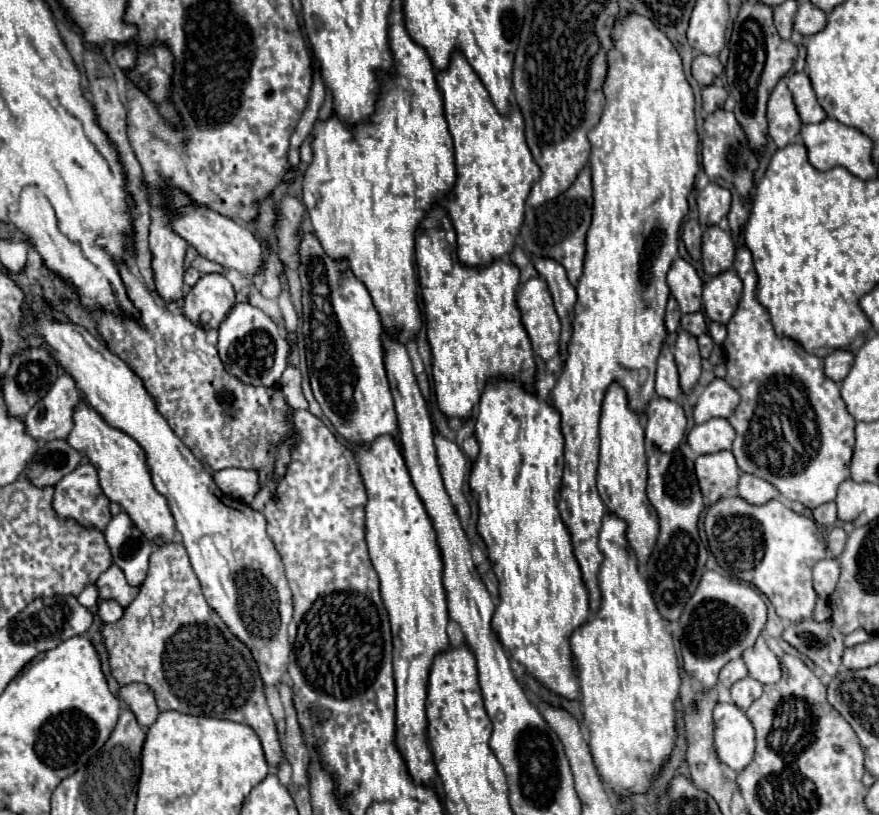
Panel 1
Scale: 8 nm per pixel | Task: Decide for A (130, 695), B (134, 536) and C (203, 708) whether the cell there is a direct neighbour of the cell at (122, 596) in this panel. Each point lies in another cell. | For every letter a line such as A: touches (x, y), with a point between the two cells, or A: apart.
A: apart
B: touches (124, 575)
C: touches (134, 598)

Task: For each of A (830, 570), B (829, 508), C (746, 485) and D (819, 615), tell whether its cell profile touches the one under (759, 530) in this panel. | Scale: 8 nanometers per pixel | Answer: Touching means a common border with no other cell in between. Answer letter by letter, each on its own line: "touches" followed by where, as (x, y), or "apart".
A: touches (812, 576)
B: touches (815, 521)
C: touches (754, 503)
D: touches (814, 608)

